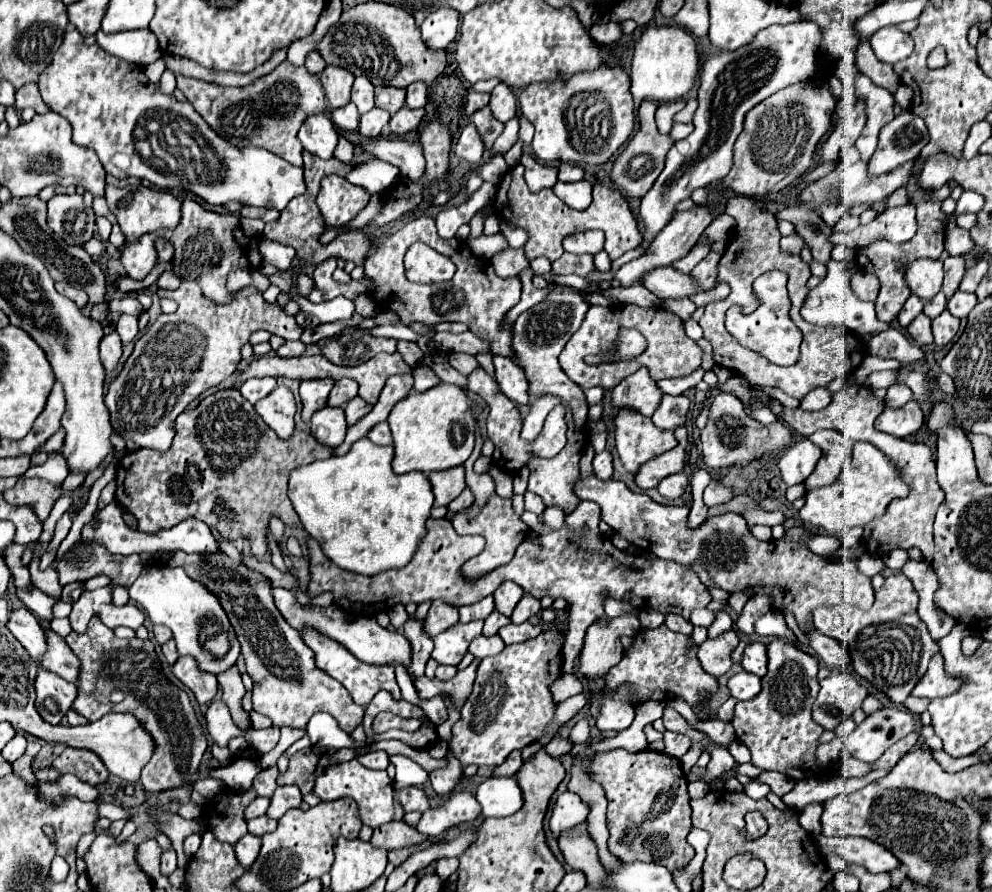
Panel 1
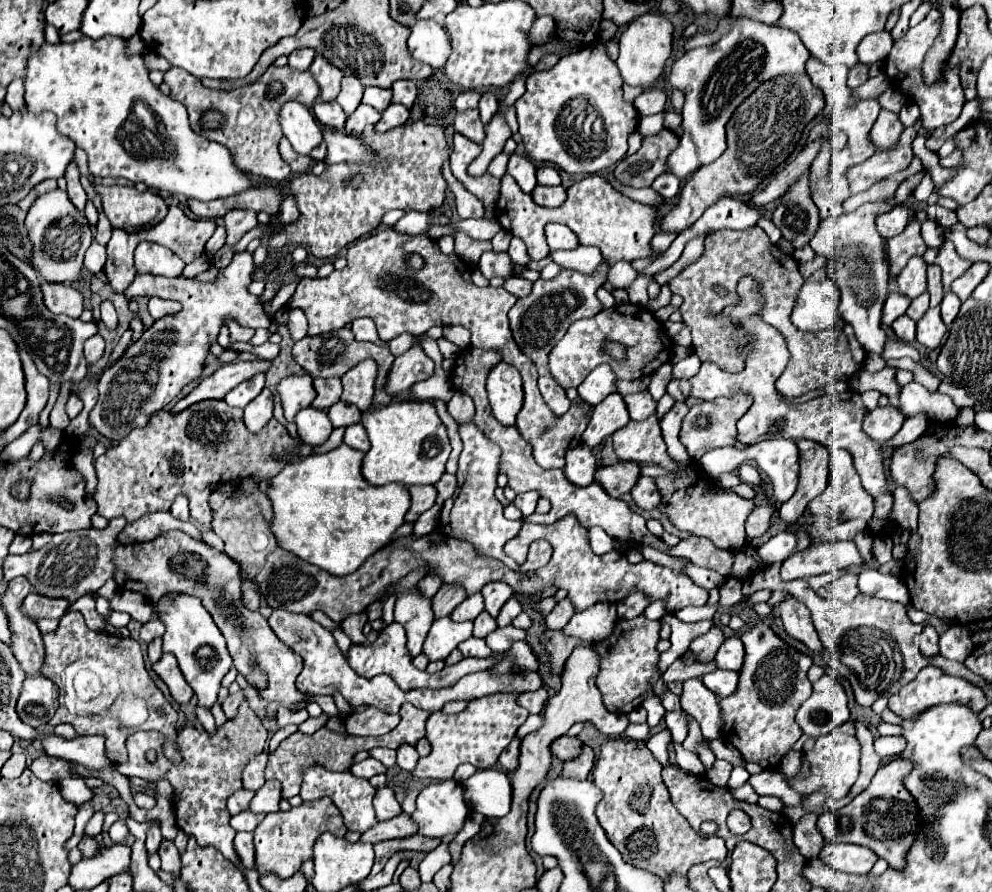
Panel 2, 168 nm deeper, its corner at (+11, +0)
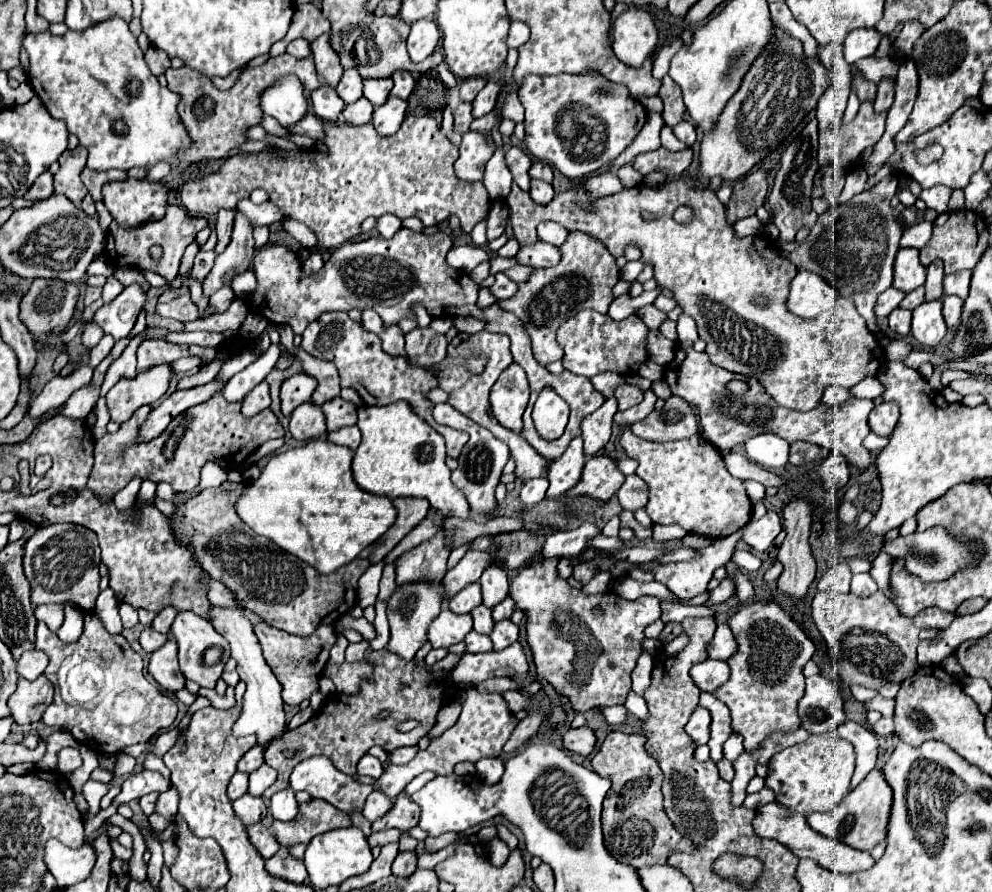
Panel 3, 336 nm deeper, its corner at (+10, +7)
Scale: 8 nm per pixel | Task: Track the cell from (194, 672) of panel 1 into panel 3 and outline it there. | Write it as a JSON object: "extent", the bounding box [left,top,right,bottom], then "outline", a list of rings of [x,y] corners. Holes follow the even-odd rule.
{"extent":[149,638,185,692],"outline":[[[169,638],[159,650],[155,650],[151,654],[149,674],[167,692],[179,692],[185,688],[185,678],[179,670],[179,662],[177,662],[177,642],[173,638]]]}

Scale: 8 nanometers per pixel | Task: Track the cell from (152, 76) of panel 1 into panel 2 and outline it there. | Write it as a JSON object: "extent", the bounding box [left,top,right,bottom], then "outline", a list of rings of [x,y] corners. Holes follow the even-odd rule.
{"extent":[144,53,172,73],"outline":[[[156,53],[146,55],[144,61],[146,61],[146,67],[148,67],[148,69],[158,69],[158,71],[162,71],[162,73],[166,73],[166,71],[172,67],[164,57],[160,57],[160,55],[156,55]]]}

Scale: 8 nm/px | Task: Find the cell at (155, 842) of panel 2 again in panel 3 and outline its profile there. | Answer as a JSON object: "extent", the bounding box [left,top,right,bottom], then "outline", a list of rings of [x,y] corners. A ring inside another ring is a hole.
{"extent":[155,790,177,816],"outline":[[[167,790],[159,794],[155,804],[155,814],[159,816],[175,816],[177,814],[177,790]]]}

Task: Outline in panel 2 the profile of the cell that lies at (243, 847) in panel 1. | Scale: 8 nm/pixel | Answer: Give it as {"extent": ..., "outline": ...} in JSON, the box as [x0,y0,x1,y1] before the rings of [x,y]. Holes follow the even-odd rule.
{"extent":[234,833,256,869],"outline":[[[236,833],[236,839],[234,839],[236,853],[246,869],[254,869],[256,857],[254,857],[254,841],[252,839],[254,839],[252,833]]]}

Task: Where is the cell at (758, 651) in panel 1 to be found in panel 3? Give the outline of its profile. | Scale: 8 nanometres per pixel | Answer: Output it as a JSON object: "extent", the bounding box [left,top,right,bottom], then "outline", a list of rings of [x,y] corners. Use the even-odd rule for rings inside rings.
{"extent":[707,624,737,660],"outline":[[[725,624],[717,626],[713,642],[709,642],[707,650],[709,650],[709,658],[717,658],[717,660],[729,660],[737,652],[737,642],[729,626]]]}

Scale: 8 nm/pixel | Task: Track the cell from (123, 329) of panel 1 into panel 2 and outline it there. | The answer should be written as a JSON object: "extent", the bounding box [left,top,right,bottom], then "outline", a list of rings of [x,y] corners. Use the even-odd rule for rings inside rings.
{"extent":[100,299,118,329],"outline":[[[108,299],[108,301],[102,301],[102,307],[100,307],[100,313],[102,313],[102,323],[108,327],[108,329],[116,329],[116,323],[118,323],[118,319],[116,319],[116,309],[114,309],[114,305],[112,305],[112,301]]]}

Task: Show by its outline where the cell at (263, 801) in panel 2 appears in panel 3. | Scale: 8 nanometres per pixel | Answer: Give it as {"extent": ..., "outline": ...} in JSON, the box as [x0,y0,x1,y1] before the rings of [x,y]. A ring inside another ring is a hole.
{"extent":[249,764,277,798],"outline":[[[263,764],[261,768],[257,768],[257,772],[249,774],[249,794],[261,798],[263,792],[275,782],[275,778],[277,778],[277,772],[271,766]]]}

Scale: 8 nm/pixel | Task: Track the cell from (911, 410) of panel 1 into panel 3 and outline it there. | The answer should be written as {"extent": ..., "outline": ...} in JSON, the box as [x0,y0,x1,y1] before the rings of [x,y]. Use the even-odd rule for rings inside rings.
{"extent":[869,402,899,436],"outline":[[[881,402],[869,414],[869,426],[879,436],[889,436],[899,422],[897,402]]]}

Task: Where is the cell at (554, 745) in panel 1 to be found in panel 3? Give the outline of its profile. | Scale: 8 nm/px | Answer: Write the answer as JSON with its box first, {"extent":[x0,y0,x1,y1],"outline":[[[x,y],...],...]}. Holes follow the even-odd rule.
{"extent":[563,726,595,756],"outline":[[[581,726],[581,728],[569,728],[563,734],[563,746],[569,752],[581,754],[581,756],[589,756],[593,746],[595,746],[595,734],[591,728]]]}

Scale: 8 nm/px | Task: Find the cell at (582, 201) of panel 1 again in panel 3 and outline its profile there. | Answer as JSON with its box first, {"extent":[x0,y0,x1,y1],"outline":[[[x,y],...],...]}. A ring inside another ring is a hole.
{"extent":[529,180,555,204],"outline":[[[531,180],[531,190],[529,190],[531,198],[537,202],[537,204],[549,204],[555,196],[553,192],[553,186],[551,184],[545,184],[541,180]]]}

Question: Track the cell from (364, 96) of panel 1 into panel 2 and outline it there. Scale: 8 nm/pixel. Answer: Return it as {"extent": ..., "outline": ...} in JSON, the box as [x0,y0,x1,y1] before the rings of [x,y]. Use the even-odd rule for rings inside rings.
{"extent":[336,75,364,115],"outline":[[[350,75],[350,77],[342,79],[342,89],[340,89],[336,101],[342,105],[346,115],[356,111],[356,107],[360,105],[360,99],[362,99],[362,91],[364,91],[364,87],[360,85],[360,81],[356,77]]]}

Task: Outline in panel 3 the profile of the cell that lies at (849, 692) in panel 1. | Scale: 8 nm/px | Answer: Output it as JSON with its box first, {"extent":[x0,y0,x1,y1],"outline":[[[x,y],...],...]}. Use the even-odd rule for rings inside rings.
{"extent":[797,674,845,734],"outline":[[[825,674],[807,678],[807,688],[797,704],[801,726],[811,734],[823,734],[835,730],[845,722],[843,696],[839,686]]]}

